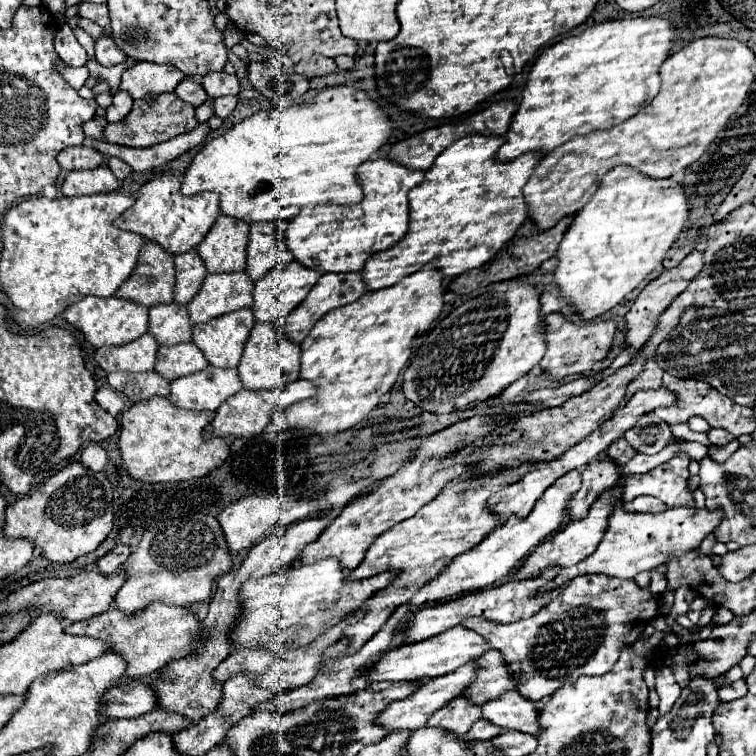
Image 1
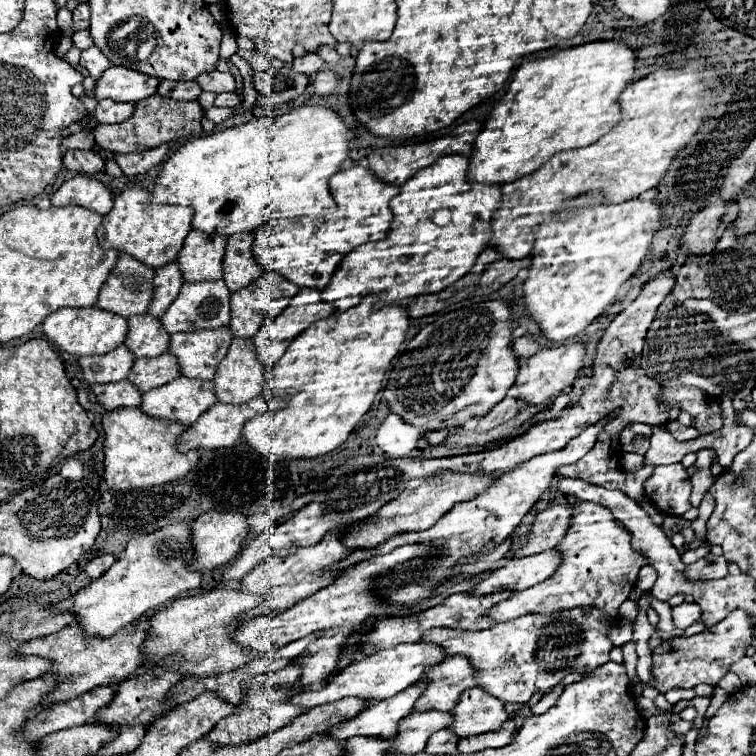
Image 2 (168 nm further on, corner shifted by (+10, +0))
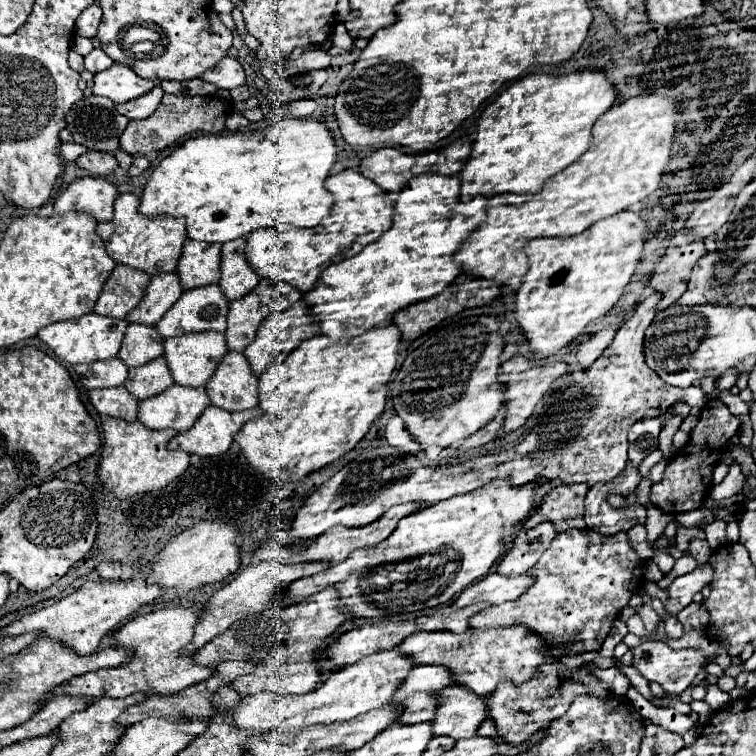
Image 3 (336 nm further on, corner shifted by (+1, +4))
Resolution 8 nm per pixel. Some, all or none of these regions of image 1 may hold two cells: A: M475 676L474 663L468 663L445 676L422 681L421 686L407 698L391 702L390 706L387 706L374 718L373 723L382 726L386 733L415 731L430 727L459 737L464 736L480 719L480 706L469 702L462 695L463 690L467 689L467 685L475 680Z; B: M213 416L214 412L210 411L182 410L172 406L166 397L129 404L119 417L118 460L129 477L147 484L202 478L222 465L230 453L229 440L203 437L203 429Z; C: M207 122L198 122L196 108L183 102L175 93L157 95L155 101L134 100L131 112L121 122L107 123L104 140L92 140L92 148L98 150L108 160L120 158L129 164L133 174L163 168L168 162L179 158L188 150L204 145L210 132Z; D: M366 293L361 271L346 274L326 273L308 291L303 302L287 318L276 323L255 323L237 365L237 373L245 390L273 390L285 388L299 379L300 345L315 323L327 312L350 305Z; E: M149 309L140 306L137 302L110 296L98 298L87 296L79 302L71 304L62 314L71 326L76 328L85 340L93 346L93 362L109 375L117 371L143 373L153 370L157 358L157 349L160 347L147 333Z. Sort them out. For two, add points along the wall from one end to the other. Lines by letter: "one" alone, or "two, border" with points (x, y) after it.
A: two, border (461, 695), (439, 707), (426, 720), (426, 726)
B: one
C: two, border (198, 123), (183, 133), (146, 147), (119, 145), (106, 141), (104, 138)
D: two, border (277, 324), (279, 335), (285, 341), (291, 341), (299, 345)
E: two, border (146, 333), (121, 345), (102, 345), (94, 349)

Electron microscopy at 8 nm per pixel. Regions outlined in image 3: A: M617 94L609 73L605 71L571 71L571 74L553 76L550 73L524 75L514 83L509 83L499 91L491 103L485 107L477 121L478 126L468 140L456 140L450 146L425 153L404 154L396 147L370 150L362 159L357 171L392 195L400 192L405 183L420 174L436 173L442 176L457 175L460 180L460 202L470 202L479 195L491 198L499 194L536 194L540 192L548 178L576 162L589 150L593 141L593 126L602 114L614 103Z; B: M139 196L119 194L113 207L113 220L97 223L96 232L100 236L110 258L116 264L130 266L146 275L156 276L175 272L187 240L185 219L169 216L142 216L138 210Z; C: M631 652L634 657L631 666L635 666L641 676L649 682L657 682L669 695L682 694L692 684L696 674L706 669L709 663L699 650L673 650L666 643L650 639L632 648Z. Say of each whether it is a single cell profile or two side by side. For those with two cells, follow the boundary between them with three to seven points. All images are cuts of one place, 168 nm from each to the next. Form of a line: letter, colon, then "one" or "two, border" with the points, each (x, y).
A: two, border (471, 142), (471, 150), (458, 175)
B: one
C: one

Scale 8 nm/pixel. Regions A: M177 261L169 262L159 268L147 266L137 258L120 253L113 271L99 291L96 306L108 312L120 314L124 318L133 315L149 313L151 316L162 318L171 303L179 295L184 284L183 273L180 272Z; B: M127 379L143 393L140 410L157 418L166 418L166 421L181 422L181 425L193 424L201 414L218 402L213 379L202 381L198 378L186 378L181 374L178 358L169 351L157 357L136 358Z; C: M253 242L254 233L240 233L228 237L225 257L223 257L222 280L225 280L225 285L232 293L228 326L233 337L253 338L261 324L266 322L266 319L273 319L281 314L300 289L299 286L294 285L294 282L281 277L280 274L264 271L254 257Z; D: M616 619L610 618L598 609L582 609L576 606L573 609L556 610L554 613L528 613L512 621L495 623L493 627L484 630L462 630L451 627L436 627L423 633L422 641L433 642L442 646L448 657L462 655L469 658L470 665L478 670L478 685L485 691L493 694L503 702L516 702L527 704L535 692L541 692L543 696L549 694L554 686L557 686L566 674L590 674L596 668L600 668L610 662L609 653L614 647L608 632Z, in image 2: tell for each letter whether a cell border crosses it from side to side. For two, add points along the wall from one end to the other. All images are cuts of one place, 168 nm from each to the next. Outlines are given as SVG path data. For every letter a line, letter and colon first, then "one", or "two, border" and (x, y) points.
A: two, border (155, 269), (152, 278), (154, 290), (148, 312)
B: two, border (182, 375), (152, 387), (143, 393)
C: two, border (264, 271), (254, 280), (231, 292)
D: one

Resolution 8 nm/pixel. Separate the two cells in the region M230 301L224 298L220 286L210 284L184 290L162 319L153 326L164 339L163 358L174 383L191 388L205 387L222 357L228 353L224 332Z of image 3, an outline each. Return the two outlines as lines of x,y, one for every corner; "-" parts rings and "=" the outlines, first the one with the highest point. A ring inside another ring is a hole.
217,284
184,290
178,300
174,302
153,328
163,339
204,331
224,333
227,327
229,304
230,301
224,298
224,294
=
204,331
165,338
163,343
163,358
174,383
191,388
205,387
212,373
216,371
222,357
228,353
226,337
223,332

